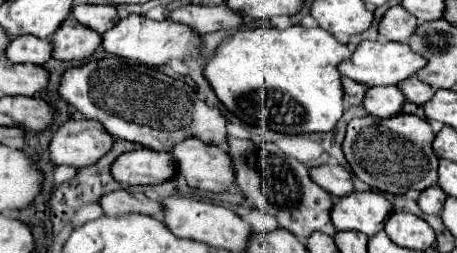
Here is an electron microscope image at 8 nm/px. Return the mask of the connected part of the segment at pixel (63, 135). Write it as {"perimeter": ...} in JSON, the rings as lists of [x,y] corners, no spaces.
{"perimeter":[[[69,119],[53,135],[49,143],[49,159],[53,165],[85,167],[105,155],[111,145],[113,137],[101,123],[91,119]]]}

